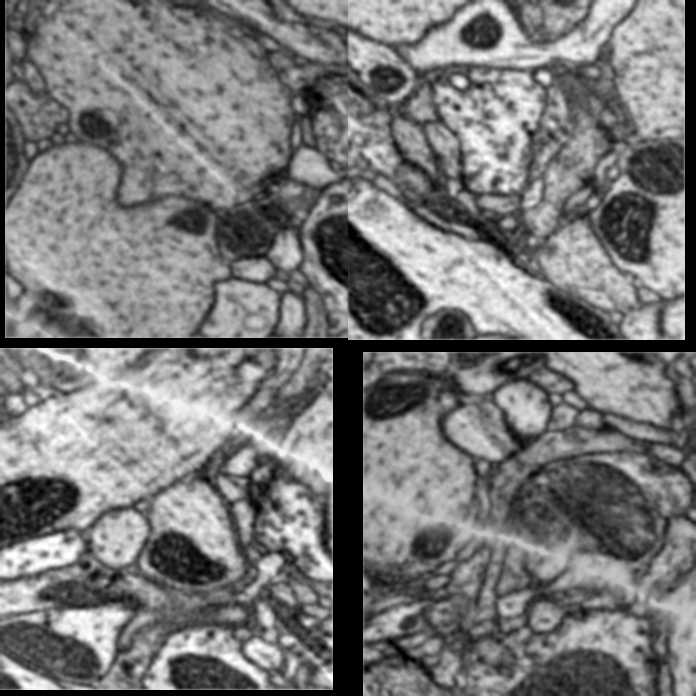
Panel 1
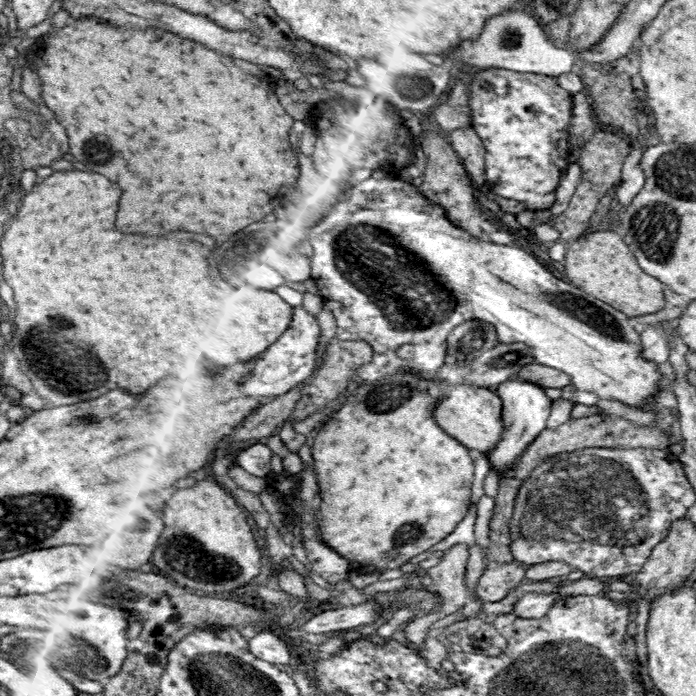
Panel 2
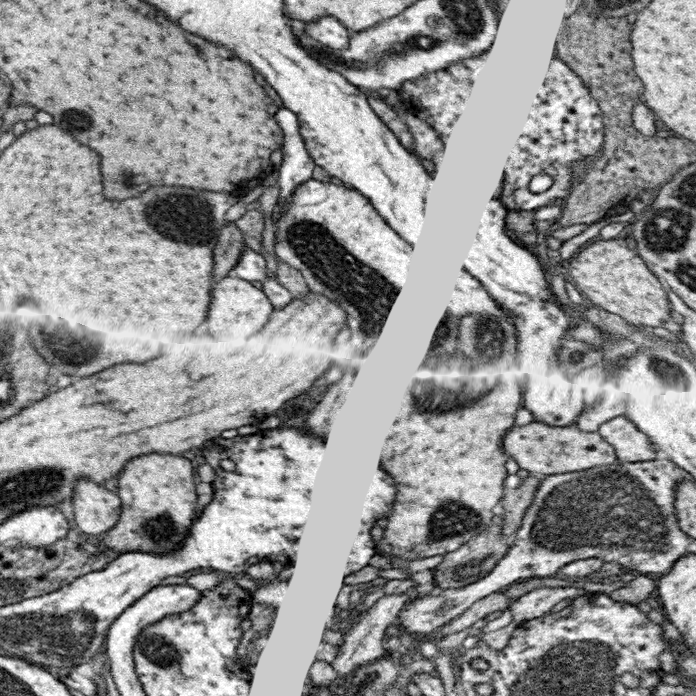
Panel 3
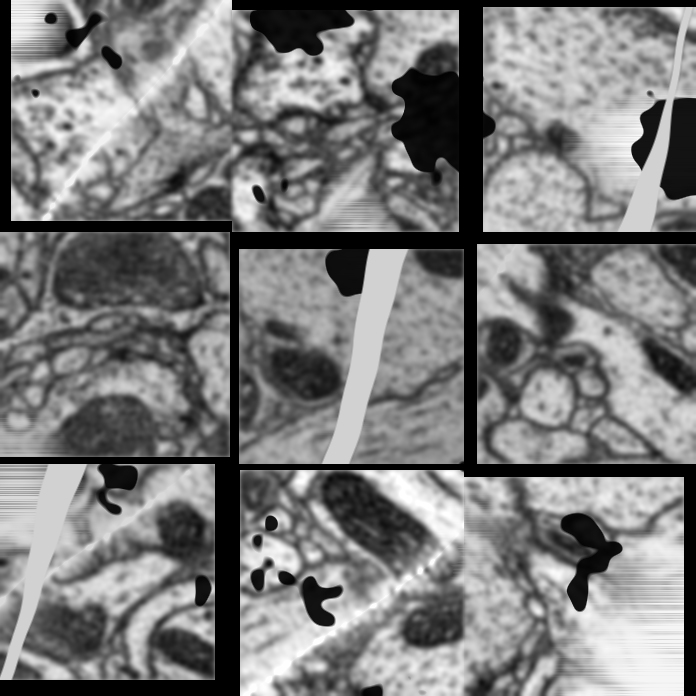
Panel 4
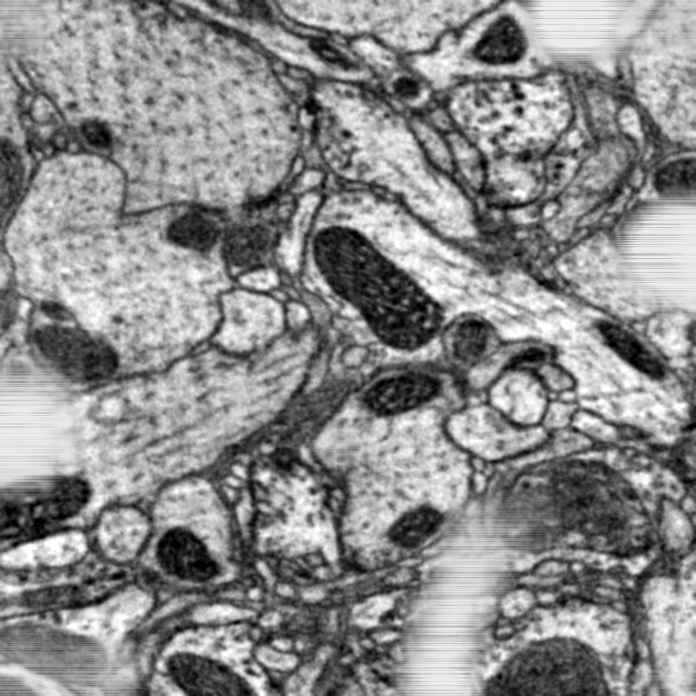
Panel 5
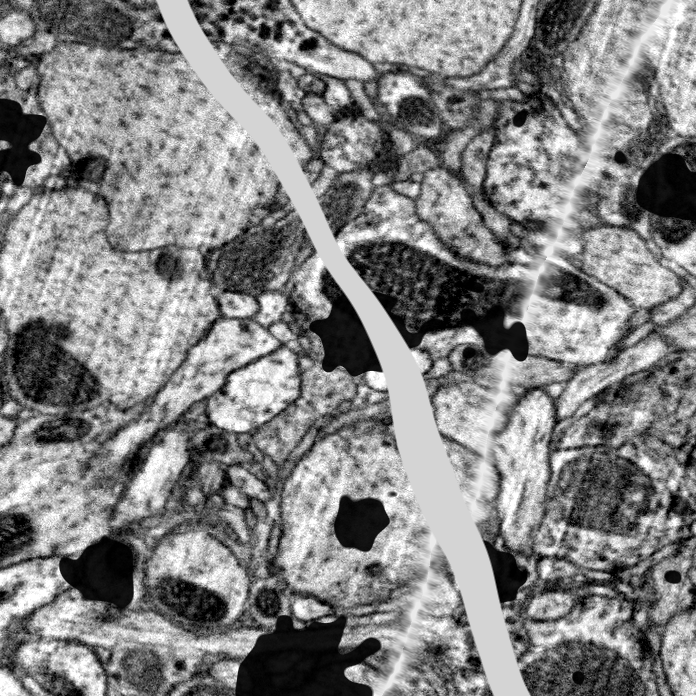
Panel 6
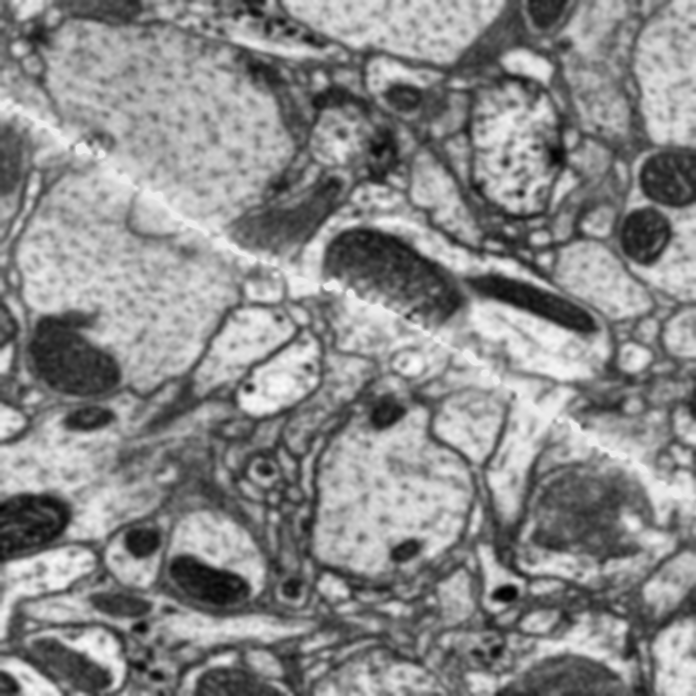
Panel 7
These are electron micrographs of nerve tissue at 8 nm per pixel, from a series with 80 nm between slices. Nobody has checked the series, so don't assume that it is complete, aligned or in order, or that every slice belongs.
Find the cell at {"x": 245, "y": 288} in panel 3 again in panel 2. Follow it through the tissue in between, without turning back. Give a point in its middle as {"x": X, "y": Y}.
{"x": 248, "y": 319}

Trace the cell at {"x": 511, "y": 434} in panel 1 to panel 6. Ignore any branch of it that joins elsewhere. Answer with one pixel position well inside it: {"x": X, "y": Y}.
{"x": 466, "y": 413}

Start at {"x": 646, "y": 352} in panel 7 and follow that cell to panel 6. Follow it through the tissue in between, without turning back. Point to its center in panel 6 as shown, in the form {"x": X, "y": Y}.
{"x": 589, "y": 380}

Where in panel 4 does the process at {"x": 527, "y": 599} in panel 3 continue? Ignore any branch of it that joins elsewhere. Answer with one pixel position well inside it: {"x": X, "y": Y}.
{"x": 71, "y": 360}

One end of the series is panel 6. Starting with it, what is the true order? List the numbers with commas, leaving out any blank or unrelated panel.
6, 7, 2, 1, 5, 4, 3

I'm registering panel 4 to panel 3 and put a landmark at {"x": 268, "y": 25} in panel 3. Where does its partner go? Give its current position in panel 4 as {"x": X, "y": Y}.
{"x": 520, "y": 518}

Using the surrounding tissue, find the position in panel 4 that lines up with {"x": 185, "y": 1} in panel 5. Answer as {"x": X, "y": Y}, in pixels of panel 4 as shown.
{"x": 659, "y": 13}

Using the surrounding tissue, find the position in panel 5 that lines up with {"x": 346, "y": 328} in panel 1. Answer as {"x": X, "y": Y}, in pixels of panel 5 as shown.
{"x": 351, "y": 342}

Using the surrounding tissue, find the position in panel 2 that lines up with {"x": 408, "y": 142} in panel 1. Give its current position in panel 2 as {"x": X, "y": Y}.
{"x": 435, "y": 146}

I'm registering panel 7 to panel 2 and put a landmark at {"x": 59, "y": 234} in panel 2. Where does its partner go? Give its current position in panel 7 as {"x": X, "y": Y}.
{"x": 71, "y": 230}

